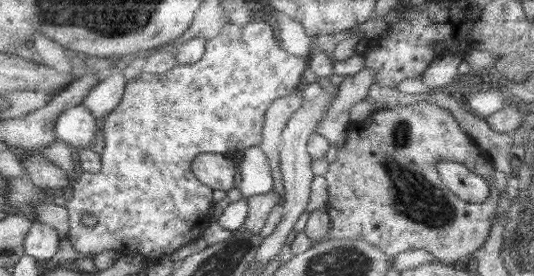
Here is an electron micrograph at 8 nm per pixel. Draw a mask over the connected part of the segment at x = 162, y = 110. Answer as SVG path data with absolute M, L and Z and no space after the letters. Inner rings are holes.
M269 17L251 18L251 21L245 25L235 25L231 22L227 23L221 32L213 38L207 39L205 42L205 52L199 61L193 64L181 65L176 63L167 72L153 74L141 71L141 74L131 80L123 93L123 98L119 105L109 111L103 122L103 134L105 142L105 150L101 156L101 170L97 173L83 172L79 174L76 180L70 185L73 188L71 200L68 200L65 207L68 211L69 222L69 242L73 245L79 254L85 254L85 257L93 259L100 252L105 250L116 250L121 255L131 253L139 253L145 255L151 260L156 260L164 254L173 254L184 245L194 242L202 236L203 231L212 222L209 215L211 206L215 203L212 195L212 189L205 184L201 184L197 180L197 176L191 172L191 160L197 154L217 153L225 155L233 150L244 150L252 146L259 146L263 139L263 119L265 119L265 111L269 109L269 105L279 97L287 96L295 93L303 84L303 72L305 72L305 61L307 58L293 55L285 51L281 45L279 38L277 39L276 29L272 26L272 21ZM88 212L90 215L97 217L97 224L93 227L88 227L80 222L83 214Z

